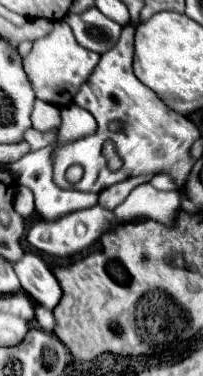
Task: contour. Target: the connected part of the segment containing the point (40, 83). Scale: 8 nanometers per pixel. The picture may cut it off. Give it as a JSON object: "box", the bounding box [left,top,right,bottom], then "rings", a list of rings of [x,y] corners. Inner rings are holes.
{"box":[23,20,99,108],"rings":[[[59,20],[53,24],[53,30],[45,38],[35,40],[33,50],[23,60],[23,70],[27,72],[27,78],[31,80],[31,88],[37,98],[61,108],[73,100],[75,92],[91,76],[97,62],[99,62],[99,54],[79,46],[69,24],[65,20]]]}

